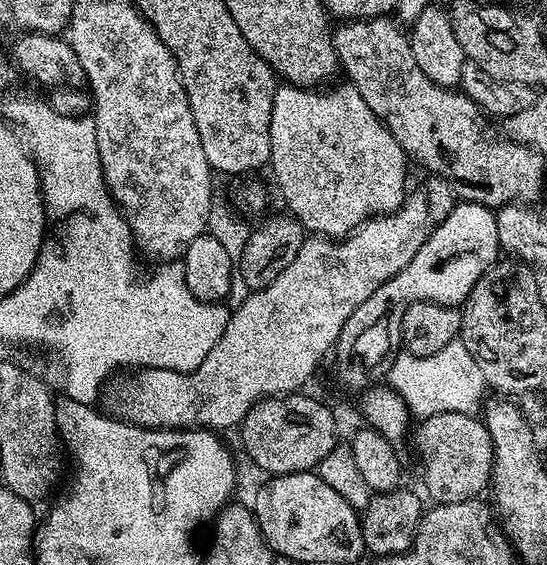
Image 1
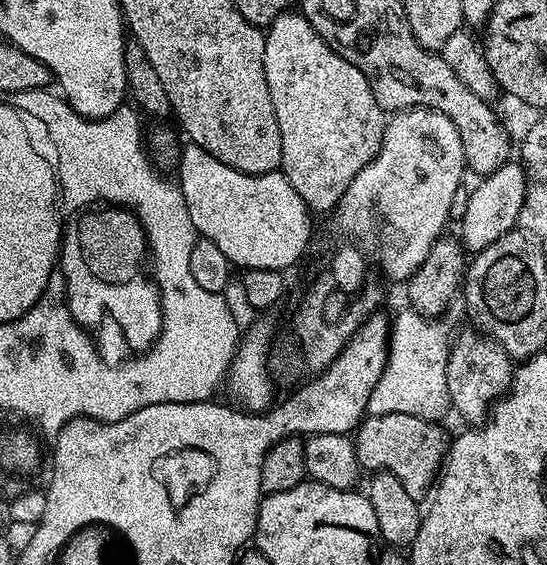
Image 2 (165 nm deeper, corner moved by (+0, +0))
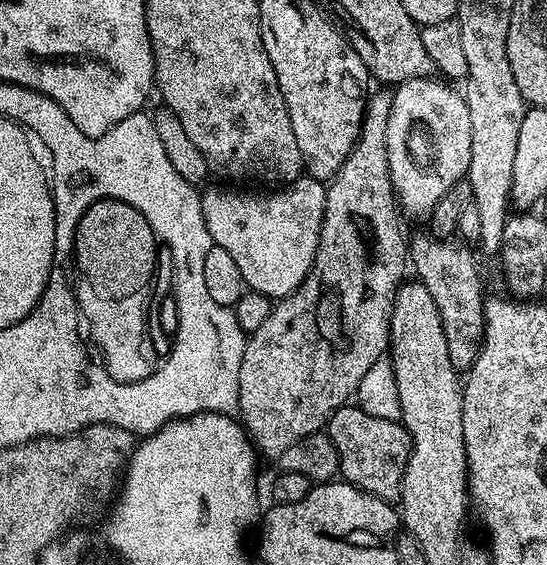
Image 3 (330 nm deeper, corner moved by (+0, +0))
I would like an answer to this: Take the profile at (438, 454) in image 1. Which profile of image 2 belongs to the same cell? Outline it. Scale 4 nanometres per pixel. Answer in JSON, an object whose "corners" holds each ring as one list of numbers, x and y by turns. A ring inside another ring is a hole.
{"corners":[[391,412,381,416,368,416,360,421,354,432,357,460,361,469,394,474,394,478,398,478,398,482,402,482,402,486,406,489,406,494,410,494,410,498,414,498,417,502,423,501,423,496,427,497,430,489,437,483,442,472,444,457,448,455,450,436,447,436,440,427,439,423,410,414]]}

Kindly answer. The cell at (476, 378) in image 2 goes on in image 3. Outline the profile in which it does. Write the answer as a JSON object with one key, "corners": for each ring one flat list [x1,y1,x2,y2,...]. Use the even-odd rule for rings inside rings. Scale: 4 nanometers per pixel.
{"corners":[[431,231,420,232,410,240,410,264,418,275,419,283,430,290,434,298,434,306,438,306,438,314,442,314,442,330,446,330,446,348,450,350,450,362,457,369,467,369,476,361,480,346,484,343,484,301,486,291,480,281,480,268,476,265,476,256,467,243,456,238,441,238]]}

